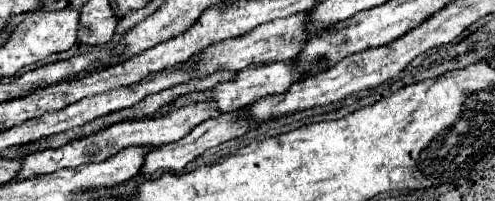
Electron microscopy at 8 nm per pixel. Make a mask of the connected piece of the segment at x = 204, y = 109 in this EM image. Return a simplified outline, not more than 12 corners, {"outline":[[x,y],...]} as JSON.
{"outline":[[209,102],[119,122],[29,154],[17,180],[163,146],[221,112]]}

